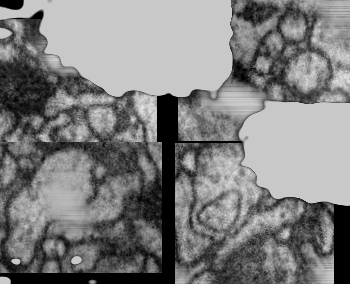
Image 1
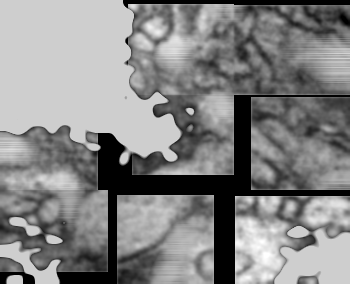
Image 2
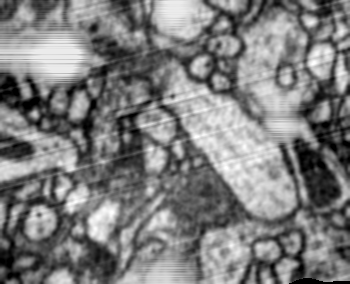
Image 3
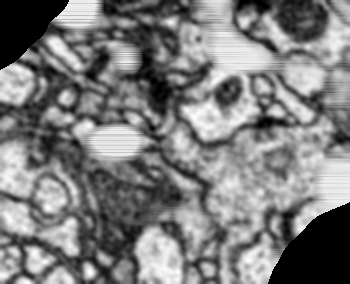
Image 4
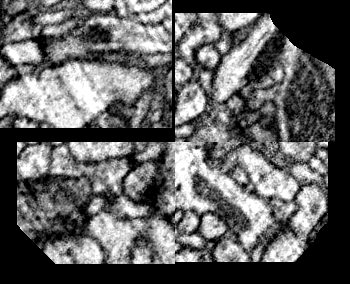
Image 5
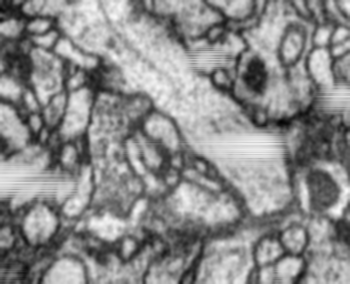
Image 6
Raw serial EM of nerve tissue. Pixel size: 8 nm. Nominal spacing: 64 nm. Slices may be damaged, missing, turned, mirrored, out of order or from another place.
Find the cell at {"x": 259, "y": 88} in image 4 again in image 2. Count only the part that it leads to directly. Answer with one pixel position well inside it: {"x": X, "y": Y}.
{"x": 138, "y": 41}

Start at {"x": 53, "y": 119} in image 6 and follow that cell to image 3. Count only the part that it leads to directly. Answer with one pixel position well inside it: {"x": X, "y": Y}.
{"x": 58, "y": 106}

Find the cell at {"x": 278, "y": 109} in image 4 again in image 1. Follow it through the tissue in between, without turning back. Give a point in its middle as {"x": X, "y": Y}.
{"x": 262, "y": 64}

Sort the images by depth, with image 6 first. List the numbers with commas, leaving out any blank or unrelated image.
6, 3, 2, 5, 1, 4

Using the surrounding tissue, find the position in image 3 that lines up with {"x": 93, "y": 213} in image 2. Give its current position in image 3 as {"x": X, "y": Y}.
{"x": 265, "y": 207}

